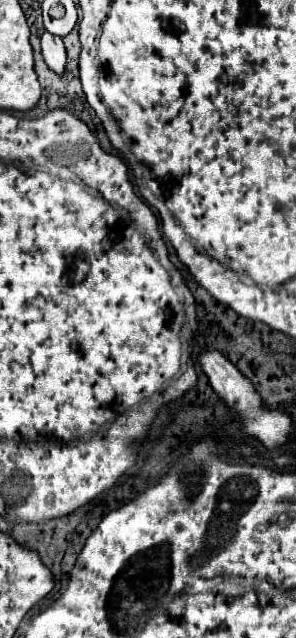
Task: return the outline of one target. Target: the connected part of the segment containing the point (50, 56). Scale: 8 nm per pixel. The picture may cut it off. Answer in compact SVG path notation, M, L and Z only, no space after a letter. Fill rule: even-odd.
M50 32L42 34L42 56L44 56L44 62L48 64L50 70L54 70L56 74L64 74L66 50L64 50L60 36L54 36Z

